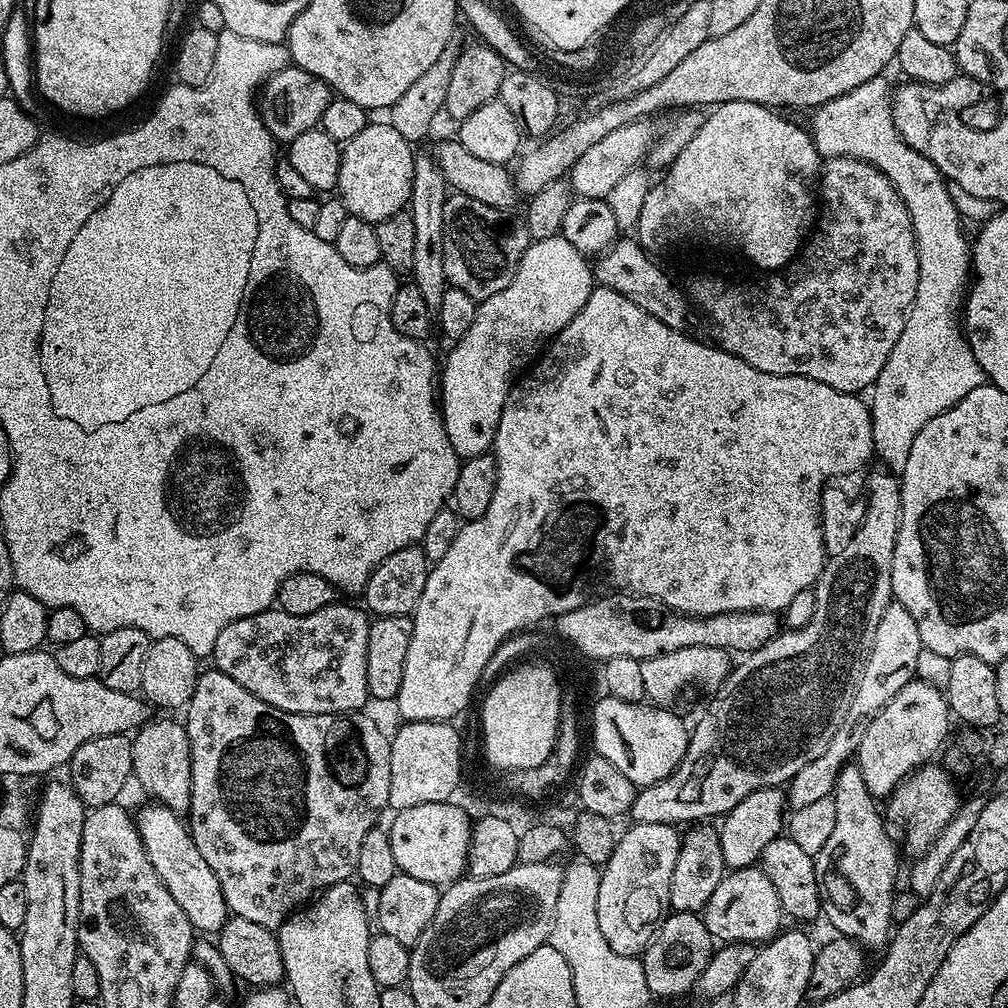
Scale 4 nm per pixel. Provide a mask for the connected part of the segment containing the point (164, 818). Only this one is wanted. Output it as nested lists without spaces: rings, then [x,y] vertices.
[[[152,802],[139,813],[135,813],[136,829],[146,850],[146,858],[150,858],[150,866],[158,870],[158,878],[170,890],[170,898],[182,906],[182,914],[190,918],[193,929],[200,934],[219,933],[220,927],[229,918],[226,898],[222,898],[222,886],[218,886],[218,878],[214,878],[214,870],[210,870],[206,858],[198,846],[194,846],[189,825],[177,813]]]

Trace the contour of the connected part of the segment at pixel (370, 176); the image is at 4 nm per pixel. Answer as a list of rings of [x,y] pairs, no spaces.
[[[369,122],[362,134],[346,141],[340,149],[342,168],[338,170],[336,192],[349,216],[357,216],[371,224],[381,224],[386,218],[405,211],[414,178],[416,156],[413,145],[387,122]]]

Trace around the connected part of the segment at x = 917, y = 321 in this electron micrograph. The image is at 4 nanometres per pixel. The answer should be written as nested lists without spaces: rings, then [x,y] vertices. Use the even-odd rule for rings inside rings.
[[[882,76],[876,77],[830,102],[820,104],[811,115],[810,134],[821,157],[858,158],[886,174],[888,181],[898,190],[906,210],[912,215],[912,229],[918,250],[918,294],[914,294],[912,312],[906,318],[906,326],[894,350],[890,350],[890,358],[886,358],[886,366],[882,366],[882,374],[878,374],[876,383],[870,389],[872,450],[875,459],[880,459],[887,471],[899,474],[906,466],[906,458],[910,458],[910,446],[914,446],[918,430],[922,430],[930,418],[938,418],[938,414],[962,402],[970,390],[978,390],[978,386],[986,383],[986,377],[982,366],[978,366],[978,358],[974,358],[974,350],[970,350],[962,327],[962,305],[970,284],[972,265],[969,241],[964,241],[960,233],[960,212],[952,201],[953,189],[937,167],[910,147],[894,126],[892,86],[884,79]]]

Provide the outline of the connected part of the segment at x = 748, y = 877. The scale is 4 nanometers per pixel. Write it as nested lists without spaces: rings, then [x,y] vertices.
[[[759,866],[737,868],[729,871],[714,886],[714,894],[710,894],[710,902],[706,902],[702,917],[710,935],[724,944],[763,945],[773,940],[781,931],[780,923],[786,920],[782,910],[782,902],[778,902],[778,894],[770,878],[766,878]]]

